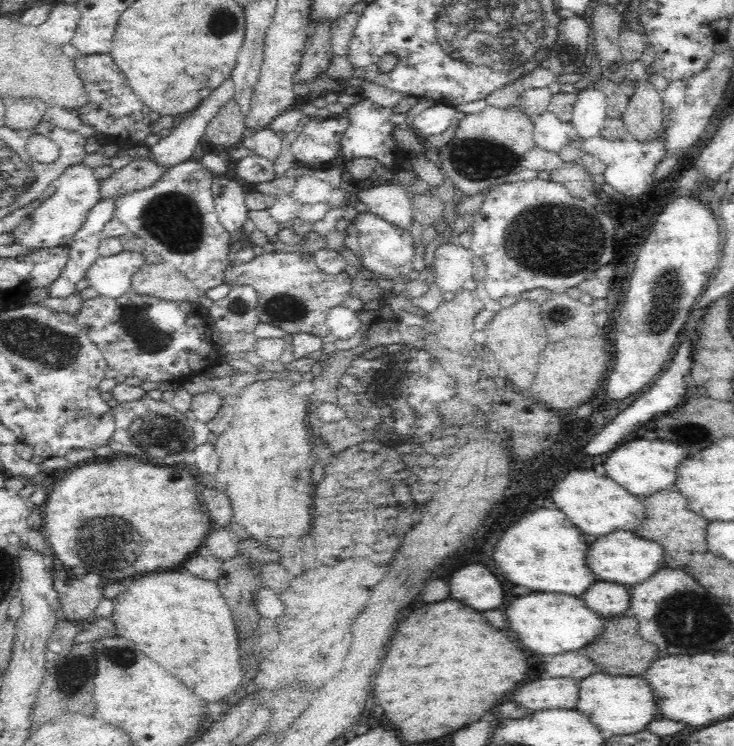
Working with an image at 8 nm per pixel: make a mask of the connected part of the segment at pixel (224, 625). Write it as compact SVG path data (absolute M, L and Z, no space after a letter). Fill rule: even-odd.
M173 569L144 574L126 584L130 588L113 599L115 607L110 615L117 634L132 640L148 658L170 670L196 694L214 690L214 702L232 696L244 672L232 609L222 597L218 583Z

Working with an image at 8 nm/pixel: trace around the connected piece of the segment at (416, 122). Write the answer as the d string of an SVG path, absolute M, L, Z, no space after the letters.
M435 103L420 112L413 120L412 130L426 138L444 132L458 115L456 107Z

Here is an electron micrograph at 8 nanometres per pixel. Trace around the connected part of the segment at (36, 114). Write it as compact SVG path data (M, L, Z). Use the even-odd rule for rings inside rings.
M39 98L14 99L6 106L4 126L14 130L34 128L46 109L47 104Z

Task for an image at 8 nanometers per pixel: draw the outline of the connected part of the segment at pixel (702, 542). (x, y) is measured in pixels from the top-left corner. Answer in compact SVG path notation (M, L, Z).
M658 492L658 494L643 497L646 505L646 518L638 524L636 535L646 540L656 540L664 546L666 552L665 566L680 569L690 562L690 556L696 552L708 552L706 544L706 528L709 520L692 511L688 506L688 499L680 492Z

